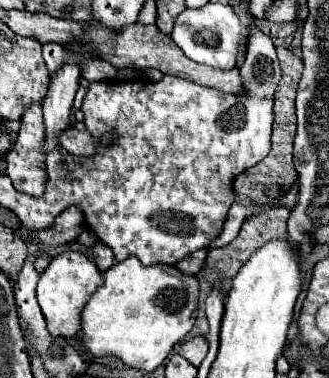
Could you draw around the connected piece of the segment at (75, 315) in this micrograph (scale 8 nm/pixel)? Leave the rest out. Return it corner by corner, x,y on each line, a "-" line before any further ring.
65,250
63,254
59,254
51,260
51,264
41,274
41,280
37,284
37,300
39,300
41,312
47,320
47,328
53,336
69,338
79,332
81,310
101,282
103,282
103,272
95,266
93,260
89,260
79,250

